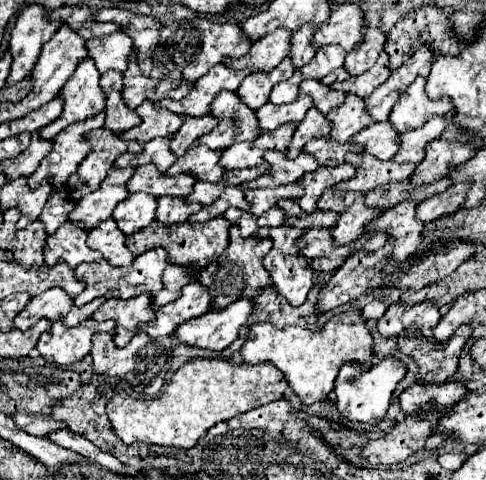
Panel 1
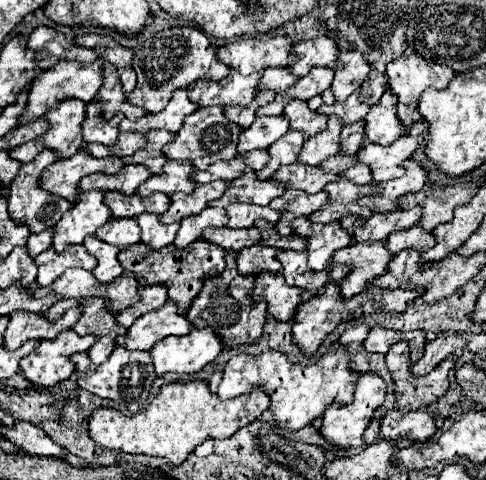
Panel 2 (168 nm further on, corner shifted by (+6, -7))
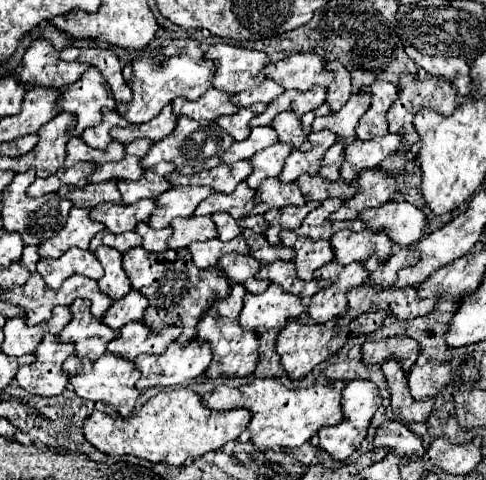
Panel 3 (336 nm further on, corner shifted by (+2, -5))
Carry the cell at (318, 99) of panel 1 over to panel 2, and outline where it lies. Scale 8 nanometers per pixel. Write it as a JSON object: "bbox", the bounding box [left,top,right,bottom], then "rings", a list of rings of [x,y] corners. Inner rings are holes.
{"bbox":[284,100,328,136],"rings":[[[290,100],[284,108],[284,116],[290,120],[292,130],[302,130],[306,136],[322,132],[328,122],[328,116],[310,110],[304,100]]]}

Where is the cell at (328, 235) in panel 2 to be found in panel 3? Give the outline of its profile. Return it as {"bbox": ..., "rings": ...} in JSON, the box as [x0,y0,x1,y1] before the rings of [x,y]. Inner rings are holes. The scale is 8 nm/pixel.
{"bbox":[280,230,334,282],"rings":[[[282,230],[280,232],[280,244],[286,248],[294,248],[294,266],[296,274],[300,280],[310,282],[314,280],[314,270],[322,268],[324,264],[334,260],[334,250],[330,246],[330,240],[318,240],[318,242],[308,242],[302,236],[296,236],[292,230]]]}

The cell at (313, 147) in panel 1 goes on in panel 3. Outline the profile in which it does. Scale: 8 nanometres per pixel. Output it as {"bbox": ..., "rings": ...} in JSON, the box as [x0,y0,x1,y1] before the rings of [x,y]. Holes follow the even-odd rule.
{"bbox":[248,178,304,216],"rings":[[[266,178],[260,188],[256,190],[254,210],[248,216],[264,214],[270,208],[284,208],[284,206],[304,206],[304,196],[298,190],[298,184],[282,184],[278,178]]]}

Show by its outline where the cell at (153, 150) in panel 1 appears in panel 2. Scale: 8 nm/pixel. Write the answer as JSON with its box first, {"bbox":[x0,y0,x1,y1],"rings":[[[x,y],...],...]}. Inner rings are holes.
{"bbox":[80,164,154,194],"rings":[[[128,164],[124,166],[122,172],[118,174],[90,174],[80,182],[82,192],[88,192],[92,188],[100,188],[100,190],[122,190],[124,194],[134,194],[138,190],[138,184],[144,184],[150,176],[154,176],[146,166],[142,164]]]}

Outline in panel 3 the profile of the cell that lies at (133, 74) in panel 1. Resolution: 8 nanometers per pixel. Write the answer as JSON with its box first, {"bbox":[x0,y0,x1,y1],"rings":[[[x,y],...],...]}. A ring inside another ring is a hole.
{"bbox":[58,68,116,136],"rings":[[[88,68],[78,82],[66,86],[66,98],[62,98],[62,110],[58,112],[76,116],[76,126],[70,132],[80,136],[86,128],[102,122],[102,106],[114,110],[116,102],[108,92],[102,74],[96,68]]]}

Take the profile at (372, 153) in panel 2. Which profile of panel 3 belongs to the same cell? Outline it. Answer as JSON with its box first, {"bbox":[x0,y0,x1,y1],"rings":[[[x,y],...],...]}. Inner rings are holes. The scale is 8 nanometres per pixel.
{"bbox":[340,134,402,182],"rings":[[[386,134],[382,138],[370,140],[354,140],[344,148],[344,160],[340,166],[340,174],[346,182],[356,180],[362,170],[376,168],[384,158],[394,154],[402,142],[400,134]]]}

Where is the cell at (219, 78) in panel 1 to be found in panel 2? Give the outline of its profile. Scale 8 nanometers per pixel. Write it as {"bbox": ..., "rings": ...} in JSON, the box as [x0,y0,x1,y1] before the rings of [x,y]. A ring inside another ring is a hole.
{"bbox":[120,88,198,132],"rings":[[[180,88],[178,92],[174,92],[170,98],[170,104],[158,114],[146,114],[146,116],[138,118],[136,122],[130,122],[124,118],[120,122],[120,130],[150,132],[156,128],[164,128],[170,132],[178,132],[178,128],[182,128],[182,124],[184,124],[184,118],[198,110],[198,104],[190,102],[186,92],[190,92],[190,88]]]}

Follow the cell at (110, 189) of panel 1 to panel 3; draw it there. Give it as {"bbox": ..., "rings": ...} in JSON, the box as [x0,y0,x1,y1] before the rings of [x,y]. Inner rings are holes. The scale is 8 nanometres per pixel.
{"bbox":[38,208,104,258],"rings":[[[72,208],[64,228],[54,238],[38,246],[40,258],[60,258],[70,248],[88,250],[90,240],[98,232],[104,232],[104,226],[98,222],[92,222],[88,214],[90,214],[88,208]]]}

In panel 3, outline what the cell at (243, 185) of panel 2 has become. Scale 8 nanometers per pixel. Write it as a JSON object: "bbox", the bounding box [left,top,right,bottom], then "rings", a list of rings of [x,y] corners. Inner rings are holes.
{"bbox":[194,182,256,218],"rings":[[[240,182],[234,194],[212,192],[206,200],[198,204],[194,216],[210,216],[214,212],[226,212],[234,218],[244,218],[256,204],[252,198],[254,198],[254,190],[250,190],[246,182]]]}

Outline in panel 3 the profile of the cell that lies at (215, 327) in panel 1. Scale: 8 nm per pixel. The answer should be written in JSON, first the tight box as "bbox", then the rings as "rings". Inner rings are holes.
{"bbox":[134,340,210,390],"rings":[[[192,340],[186,346],[172,342],[168,350],[160,356],[140,354],[134,360],[136,370],[140,370],[142,374],[138,380],[138,390],[154,386],[178,386],[188,380],[194,380],[206,372],[210,358],[210,344],[200,344],[198,340]]]}

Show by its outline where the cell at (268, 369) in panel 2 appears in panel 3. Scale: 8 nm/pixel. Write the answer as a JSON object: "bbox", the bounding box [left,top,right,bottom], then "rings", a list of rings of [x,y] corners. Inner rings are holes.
{"bbox":[206,378,342,452],"rings":[[[256,378],[252,384],[240,386],[238,394],[234,394],[234,388],[218,386],[206,406],[216,412],[234,410],[234,408],[246,408],[252,414],[252,420],[248,424],[250,430],[250,442],[256,446],[258,452],[280,448],[298,448],[304,442],[308,442],[320,428],[334,426],[342,422],[342,406],[340,406],[342,394],[340,390],[334,390],[332,384],[314,384],[306,390],[288,390],[284,388],[278,378]]]}

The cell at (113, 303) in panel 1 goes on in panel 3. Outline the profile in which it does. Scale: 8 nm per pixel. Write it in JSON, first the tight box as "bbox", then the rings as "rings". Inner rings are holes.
{"bbox":[58,300,118,362],"rings":[[[78,300],[70,308],[72,320],[58,334],[58,342],[72,342],[78,358],[88,358],[90,362],[96,362],[106,352],[106,344],[116,338],[118,332],[104,326],[98,318],[90,314],[88,308],[78,310]]]}

